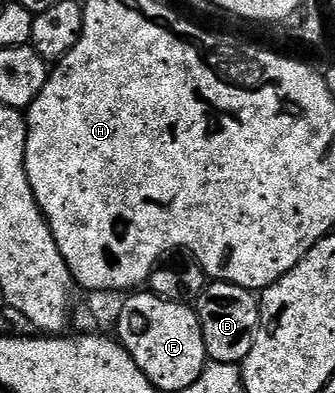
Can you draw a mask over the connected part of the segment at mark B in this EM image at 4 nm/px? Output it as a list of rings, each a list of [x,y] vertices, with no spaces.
[[[227,281],[207,284],[206,290],[196,302],[198,322],[204,335],[206,356],[216,363],[232,363],[241,366],[242,360],[252,351],[256,331],[260,323],[260,301],[251,290]]]

